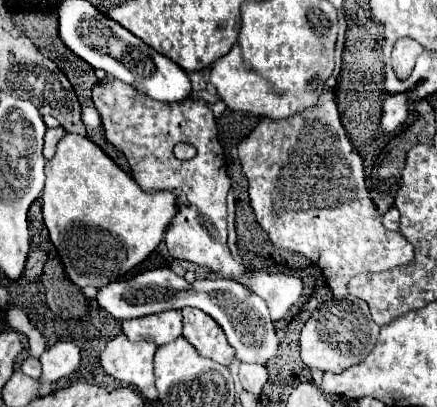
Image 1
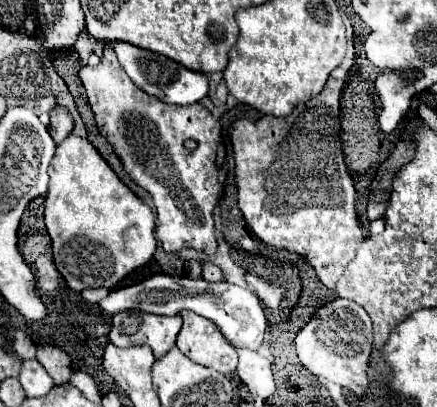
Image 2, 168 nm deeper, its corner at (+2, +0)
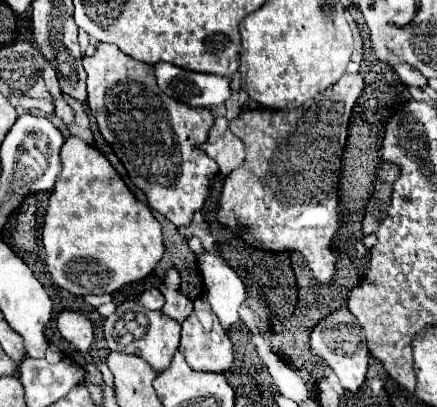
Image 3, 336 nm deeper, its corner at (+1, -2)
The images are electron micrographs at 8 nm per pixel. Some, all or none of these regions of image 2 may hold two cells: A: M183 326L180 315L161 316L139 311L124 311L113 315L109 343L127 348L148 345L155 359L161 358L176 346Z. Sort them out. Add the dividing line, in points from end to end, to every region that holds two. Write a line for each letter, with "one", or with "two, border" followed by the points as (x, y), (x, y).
A: one

